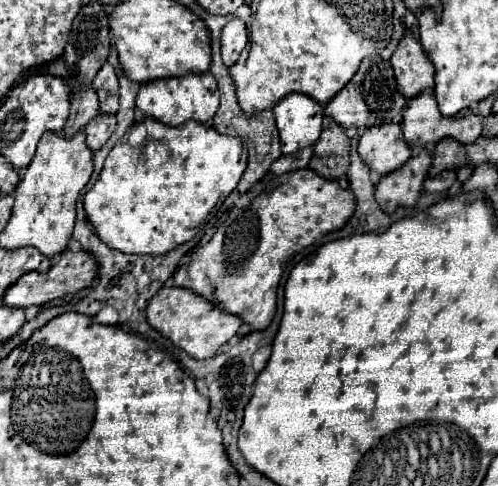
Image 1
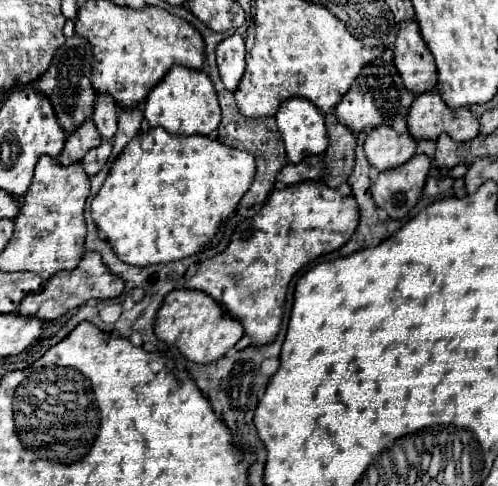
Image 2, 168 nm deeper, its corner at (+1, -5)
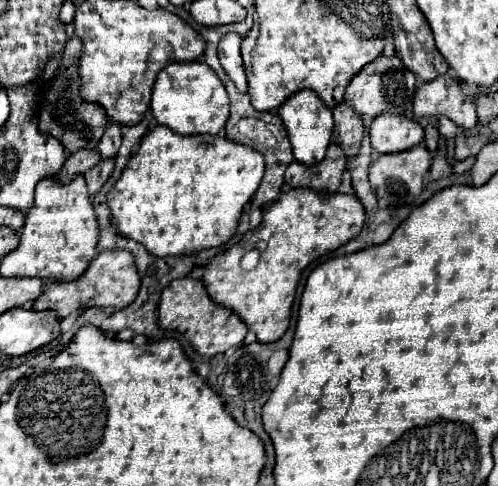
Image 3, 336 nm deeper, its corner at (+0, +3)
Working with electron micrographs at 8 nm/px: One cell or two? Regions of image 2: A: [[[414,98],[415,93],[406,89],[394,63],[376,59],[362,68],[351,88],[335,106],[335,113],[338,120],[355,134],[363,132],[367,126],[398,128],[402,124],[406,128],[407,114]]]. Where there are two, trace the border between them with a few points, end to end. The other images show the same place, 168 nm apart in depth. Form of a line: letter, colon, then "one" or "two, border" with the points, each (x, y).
A: one

